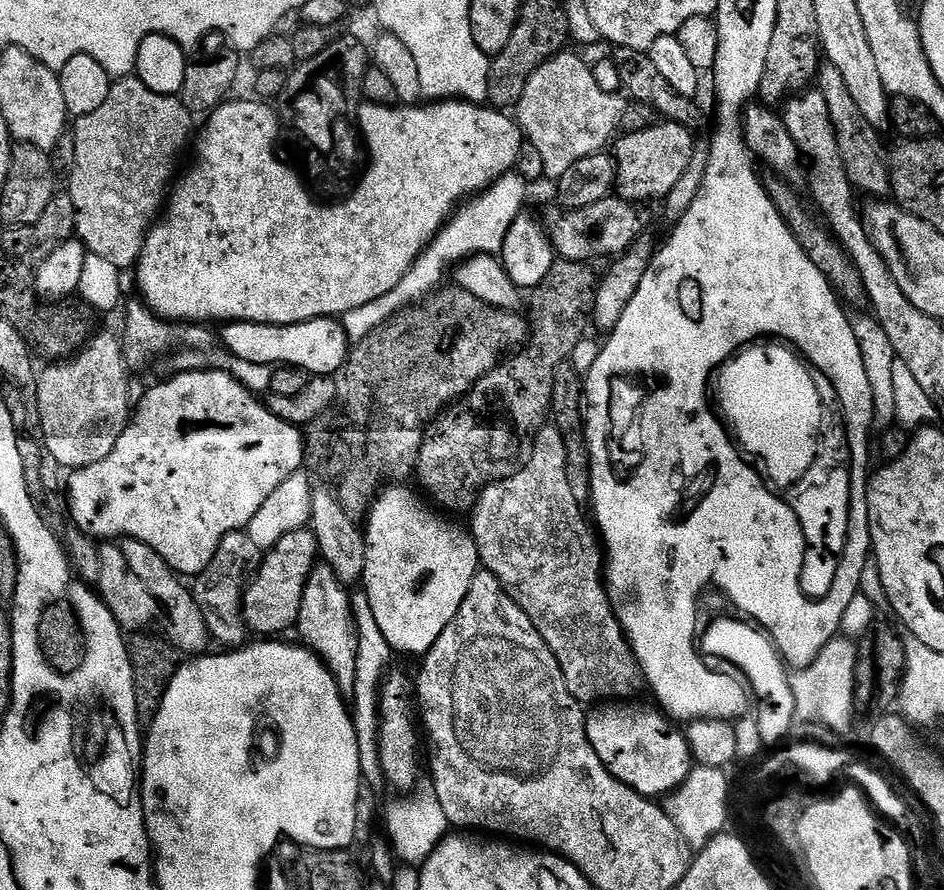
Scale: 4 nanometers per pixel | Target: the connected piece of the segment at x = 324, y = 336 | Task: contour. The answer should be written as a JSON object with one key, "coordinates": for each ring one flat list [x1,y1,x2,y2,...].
{"coordinates":[[333,317,307,320,296,324,260,324,231,321,223,328,223,347,246,362,254,364,292,364,310,373,309,375,335,375,339,373,350,351,350,341,341,321]]}

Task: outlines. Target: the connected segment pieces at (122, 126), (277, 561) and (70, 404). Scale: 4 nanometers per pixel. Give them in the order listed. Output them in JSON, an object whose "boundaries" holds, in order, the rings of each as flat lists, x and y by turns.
{"boundaries":[[[135,78,117,79,110,94,106,94,106,102,102,102,102,106,94,110,94,114,86,114,75,121,75,167,67,181,69,184,66,185,66,191,73,196,76,211,75,235,89,253,106,259,118,269,135,269,144,249,144,240,165,207,170,185,177,175,176,163,179,162,188,139,189,144,193,139,192,121,193,114,180,98,158,94]],[[305,527,286,534,259,561,256,581,253,584,251,581,242,592,242,620,257,632,257,637,276,638,287,628,295,629,296,619,302,610,302,596,306,594,308,579,317,566,319,556,316,535]],[[101,330,97,336,95,333,75,356,49,364,52,365,45,372,43,369,39,373,36,382,38,432,47,455,51,459,53,456,62,467,68,468,67,470,85,468,94,462,102,462,102,458,106,458,106,454,114,450,114,442,122,438,124,428,130,419,127,400,130,368,125,361,125,349,122,347,121,337,107,330]]]}

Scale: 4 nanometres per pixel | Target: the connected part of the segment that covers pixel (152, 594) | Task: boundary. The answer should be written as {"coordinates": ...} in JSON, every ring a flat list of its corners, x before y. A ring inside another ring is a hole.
{"coordinates":[[112,538,101,543,99,550,98,592,125,633,140,634,145,630,155,630,177,653,204,654,209,651,210,629,195,595,153,548,141,540]]}

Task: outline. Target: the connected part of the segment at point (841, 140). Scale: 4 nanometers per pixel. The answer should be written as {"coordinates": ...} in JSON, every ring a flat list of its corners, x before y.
{"coordinates":[[833,69,829,73,827,82,818,86,818,90,826,98,826,106,830,114,831,124,834,126,835,138,838,142,838,150,842,156,842,162,846,166,846,174,850,178,853,189,861,193,869,192,869,197,884,198,891,193,892,180,888,177,889,161,886,159,886,148,880,145,881,133,866,122,862,112,856,105,846,82,838,71]]}

